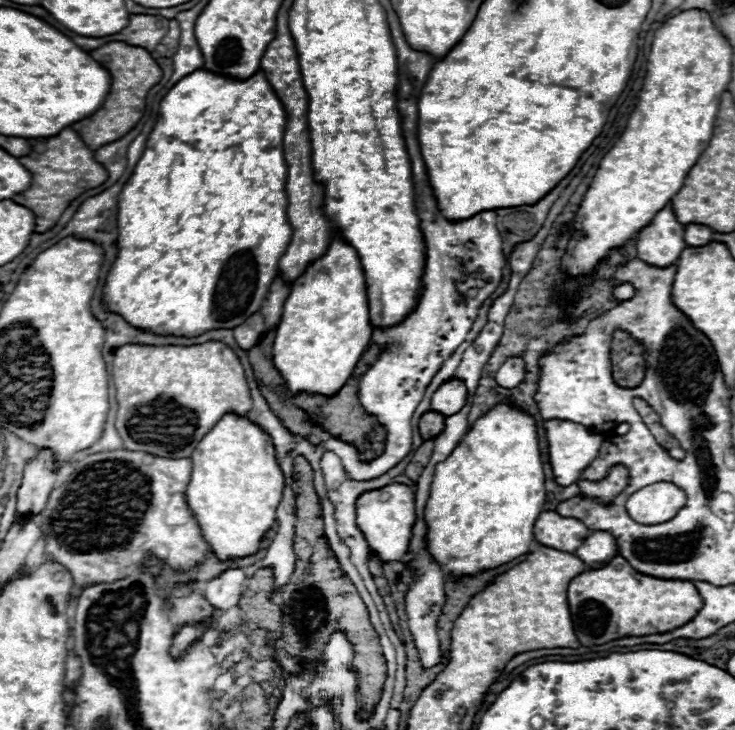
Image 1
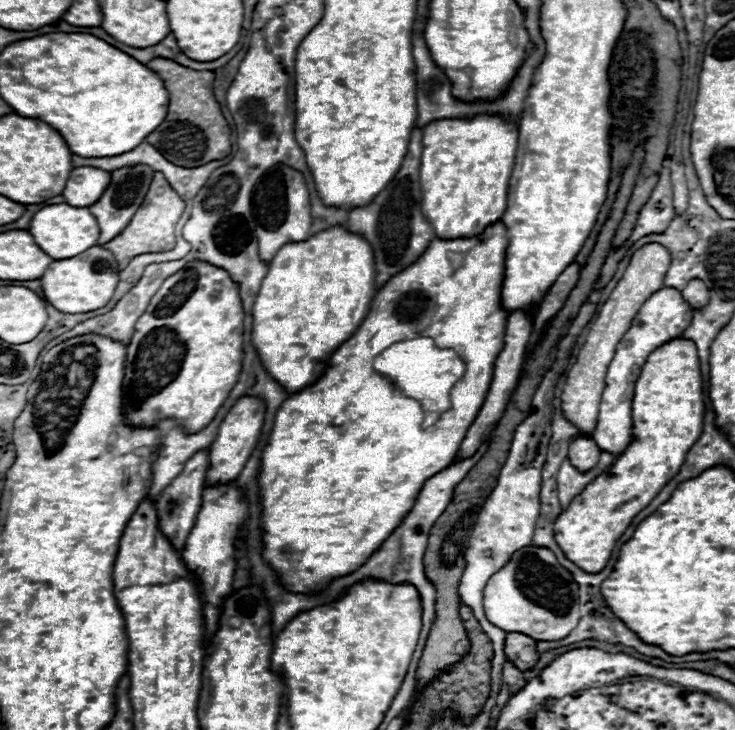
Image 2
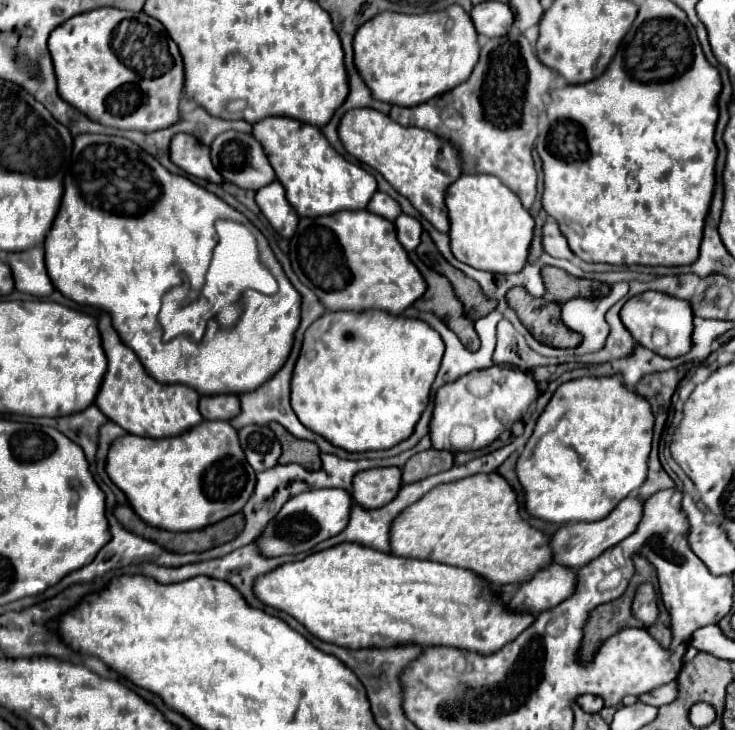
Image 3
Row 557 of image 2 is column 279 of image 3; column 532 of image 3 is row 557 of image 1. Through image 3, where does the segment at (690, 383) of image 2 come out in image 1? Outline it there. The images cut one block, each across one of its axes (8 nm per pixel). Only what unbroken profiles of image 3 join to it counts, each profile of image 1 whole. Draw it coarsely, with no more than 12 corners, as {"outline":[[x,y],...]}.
{"outline":[[622,556],[576,576],[567,599],[582,646],[672,632],[702,598]]}

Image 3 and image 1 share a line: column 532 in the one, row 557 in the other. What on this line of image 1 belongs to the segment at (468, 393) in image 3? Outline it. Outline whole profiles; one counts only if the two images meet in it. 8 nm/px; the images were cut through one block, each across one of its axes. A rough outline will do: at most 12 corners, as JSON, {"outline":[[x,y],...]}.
{"outline":[[406,484],[362,492],[358,528],[380,560],[406,556],[416,494]]}

